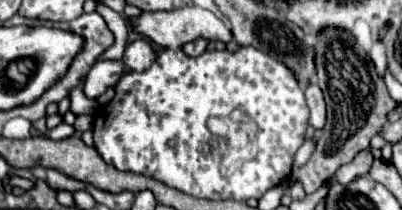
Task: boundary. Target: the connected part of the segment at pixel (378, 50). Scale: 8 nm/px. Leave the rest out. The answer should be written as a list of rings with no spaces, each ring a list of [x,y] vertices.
[[[378,38],[378,40],[374,42],[374,46],[370,48],[370,58],[374,60],[374,66],[378,68],[378,74],[382,76],[384,70],[386,70],[386,48],[384,48],[384,44],[382,44],[380,38]]]

